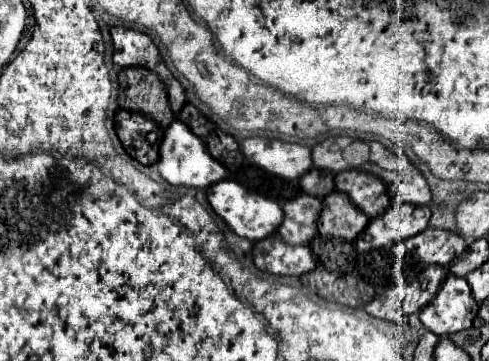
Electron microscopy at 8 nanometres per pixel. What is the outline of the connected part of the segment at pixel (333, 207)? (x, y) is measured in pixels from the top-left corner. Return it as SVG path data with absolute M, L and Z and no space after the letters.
M332 191L322 199L318 231L324 237L342 237L354 241L368 225L368 217L342 191Z

